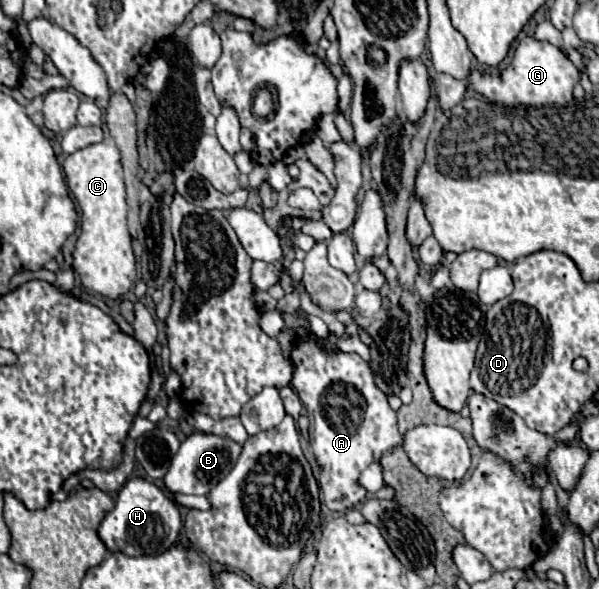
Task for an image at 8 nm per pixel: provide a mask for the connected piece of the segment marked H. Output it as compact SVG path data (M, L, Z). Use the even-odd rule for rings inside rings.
M130 479L116 497L116 507L106 513L98 527L98 537L110 553L126 553L128 557L156 557L174 547L178 533L182 529L182 519L178 505L172 497L160 491L146 479Z

